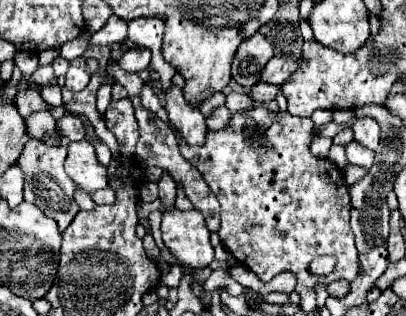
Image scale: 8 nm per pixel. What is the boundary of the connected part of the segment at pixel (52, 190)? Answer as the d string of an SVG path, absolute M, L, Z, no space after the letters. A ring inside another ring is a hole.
M29 139L25 143L23 153L19 157L19 165L23 165L23 171L25 171L25 201L37 205L39 209L43 209L47 217L55 219L61 233L69 227L69 223L79 211L79 205L73 199L75 183L63 169L65 157L67 157L65 147L47 147L43 141L35 141L35 139L33 141Z

